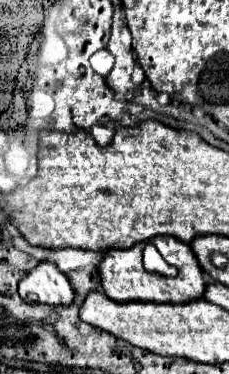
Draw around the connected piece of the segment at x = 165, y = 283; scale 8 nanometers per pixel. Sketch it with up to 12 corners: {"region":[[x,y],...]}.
{"region":[[144,243],[110,249],[100,285],[118,303],[190,303],[206,289],[188,243],[150,243],[178,267],[168,279],[142,265]]}

